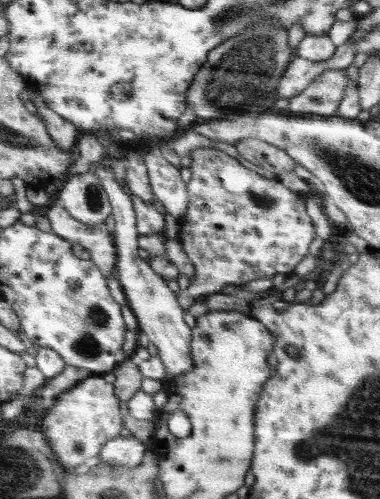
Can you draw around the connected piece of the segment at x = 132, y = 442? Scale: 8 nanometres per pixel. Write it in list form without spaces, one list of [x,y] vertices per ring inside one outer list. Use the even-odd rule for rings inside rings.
[[[116,436],[113,440],[105,443],[101,449],[100,463],[135,468],[135,465],[143,460],[148,449],[150,446],[146,446],[138,438]]]

